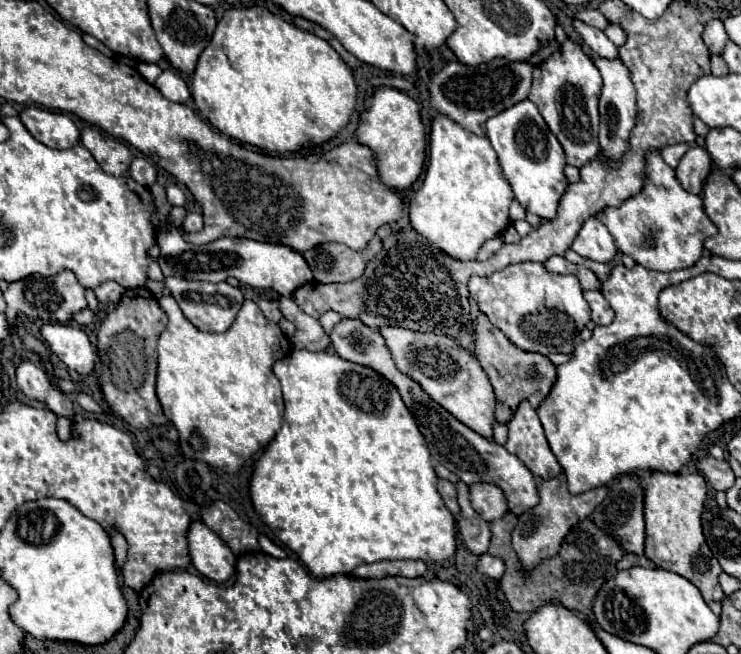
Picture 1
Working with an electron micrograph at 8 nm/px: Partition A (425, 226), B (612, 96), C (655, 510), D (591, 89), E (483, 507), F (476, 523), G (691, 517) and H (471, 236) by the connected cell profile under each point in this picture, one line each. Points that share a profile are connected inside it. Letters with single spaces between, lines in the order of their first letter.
A H
B
C G
D
E
F

